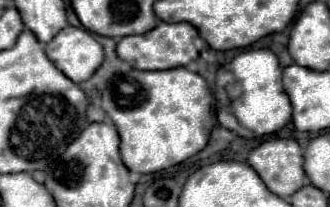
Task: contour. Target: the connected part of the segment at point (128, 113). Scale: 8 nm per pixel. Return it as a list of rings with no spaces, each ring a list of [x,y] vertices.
[[[132,68],[126,74],[118,74],[112,78],[108,88],[102,92],[102,108],[112,118],[112,122],[118,128],[120,134],[120,156],[128,170],[150,174],[164,168],[170,168],[174,164],[180,164],[200,152],[212,128],[216,126],[216,112],[212,108],[214,98],[208,90],[206,80],[194,72],[190,76],[188,68],[172,68],[172,70],[160,70],[160,72],[144,72]]]

